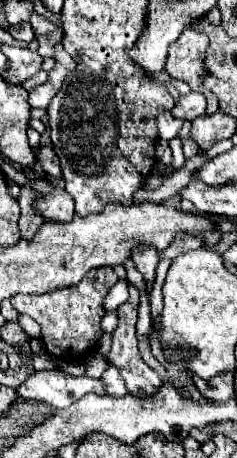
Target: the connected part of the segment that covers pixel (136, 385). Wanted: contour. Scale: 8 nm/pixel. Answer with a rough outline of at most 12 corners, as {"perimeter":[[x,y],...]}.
{"perimeter":[[138,290],[118,306],[108,362],[120,370],[130,392],[160,388],[160,376],[138,350]]}

